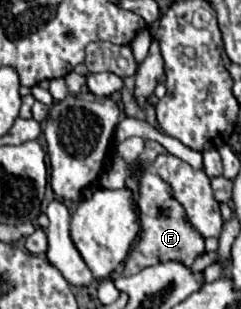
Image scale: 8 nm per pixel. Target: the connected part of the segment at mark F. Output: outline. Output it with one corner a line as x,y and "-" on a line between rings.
143,171
139,179
139,199
137,199
137,213
139,213
139,235
137,243
131,249
123,275
135,275
145,267
165,263
165,261
179,261
181,265
189,267
193,261
205,253
205,239
201,233
189,223
183,205
173,197
171,187
151,171

